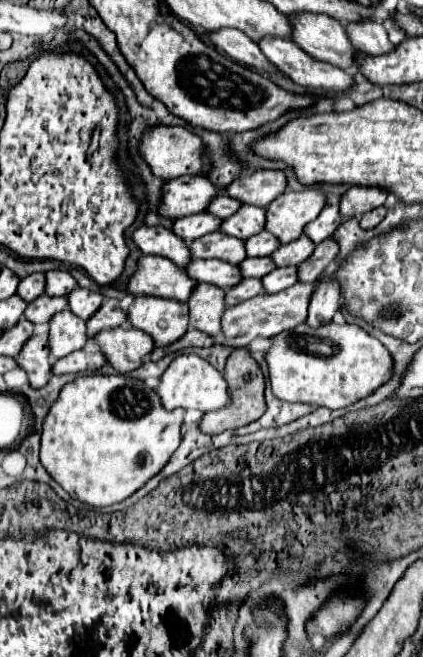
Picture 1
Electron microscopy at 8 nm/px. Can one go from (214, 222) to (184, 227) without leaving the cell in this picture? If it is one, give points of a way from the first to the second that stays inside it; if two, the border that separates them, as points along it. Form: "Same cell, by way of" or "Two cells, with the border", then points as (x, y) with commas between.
Same cell, by way of (202, 230)

